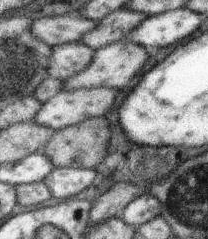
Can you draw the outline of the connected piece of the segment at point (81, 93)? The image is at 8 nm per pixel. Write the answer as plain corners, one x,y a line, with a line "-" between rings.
110,86
62,90
42,104
34,120
44,127
61,130
66,126
79,124
85,119
106,115
112,109
116,97
118,97
118,90

